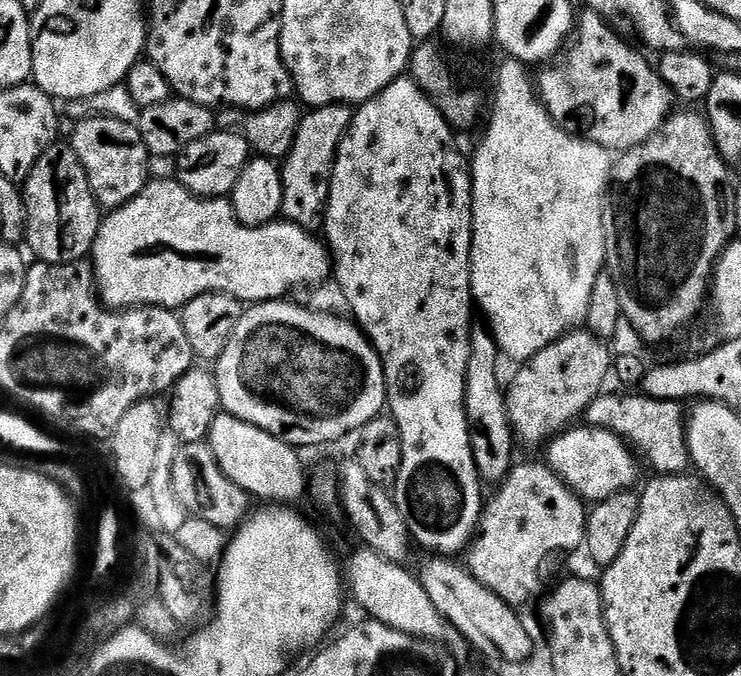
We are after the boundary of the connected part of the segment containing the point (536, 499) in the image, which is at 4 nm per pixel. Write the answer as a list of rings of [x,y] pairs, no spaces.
[[[544,462],[517,463],[493,492],[487,497],[480,527],[466,549],[466,567],[498,598],[521,606],[541,595],[540,567],[551,552],[572,552],[583,545],[589,509]]]

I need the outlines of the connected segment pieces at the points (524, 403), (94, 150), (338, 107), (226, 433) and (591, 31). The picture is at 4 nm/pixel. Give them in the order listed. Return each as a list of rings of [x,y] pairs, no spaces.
[[[573,330],[517,367],[520,369],[516,377],[509,384],[507,381],[504,404],[519,443],[547,445],[583,417],[590,402],[602,395],[604,383],[610,380],[614,352],[608,347],[593,332]]]
[[[109,116],[78,120],[70,143],[74,154],[78,154],[78,162],[82,162],[82,170],[86,170],[90,190],[101,209],[121,208],[148,185],[150,153],[146,142],[142,142],[142,134],[137,125]]]
[[[331,104],[321,108],[305,111],[300,118],[298,134],[294,138],[294,146],[282,161],[280,173],[282,174],[282,216],[287,223],[296,224],[299,228],[313,234],[319,233],[324,227],[324,212],[328,209],[328,184],[332,180],[332,171],[336,161],[336,152],[348,127],[352,125],[354,112],[347,104]]]
[[[223,410],[216,413],[214,422],[210,426],[206,437],[208,449],[214,454],[214,458],[218,462],[218,466],[222,470],[222,474],[226,474],[226,478],[230,478],[230,482],[234,482],[234,486],[238,486],[249,497],[256,496],[260,502],[271,502],[276,506],[292,506],[306,496],[306,484],[304,488],[304,464],[300,461],[301,453],[293,448],[291,444],[282,442],[282,438],[278,438],[274,434],[266,434],[266,430],[258,430],[258,426],[250,426],[250,422],[242,422],[242,418],[234,418],[234,414]]]
[[[581,11],[570,43],[558,58],[539,69],[540,77],[535,77],[534,87],[552,121],[565,132],[573,133],[581,140],[591,140],[607,148],[609,153],[623,154],[646,142],[668,121],[674,111],[674,97],[659,71],[648,65],[645,53],[639,47],[631,48],[608,24],[611,23],[598,12]]]

